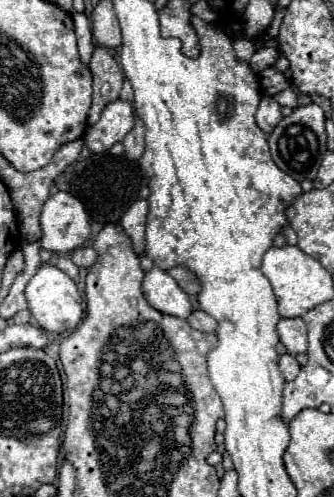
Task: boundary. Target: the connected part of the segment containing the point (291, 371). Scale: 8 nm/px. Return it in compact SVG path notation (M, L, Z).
M290 353L282 355L282 357L280 357L280 361L278 361L278 365L280 365L282 377L284 377L286 381L294 381L294 377L296 377L296 375L298 375L298 371L300 371L298 361L296 361L296 359L294 359L294 355L290 355Z

